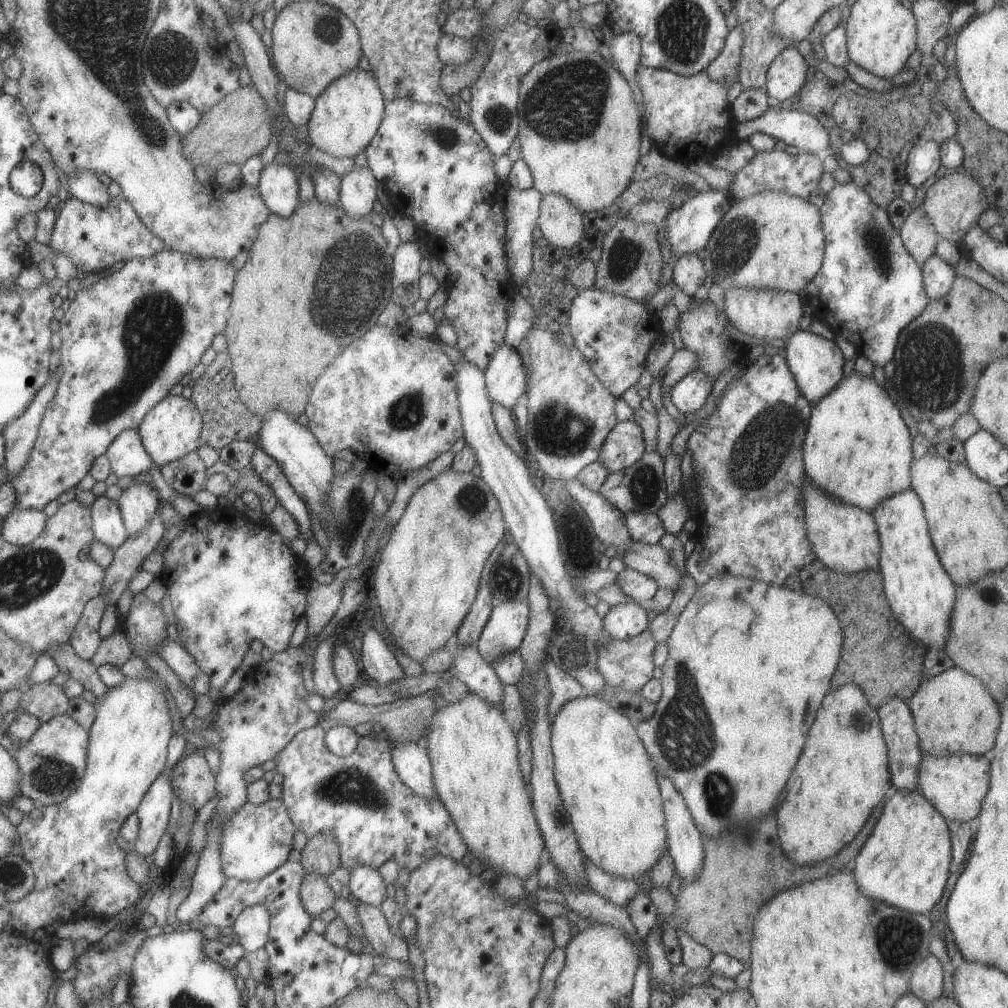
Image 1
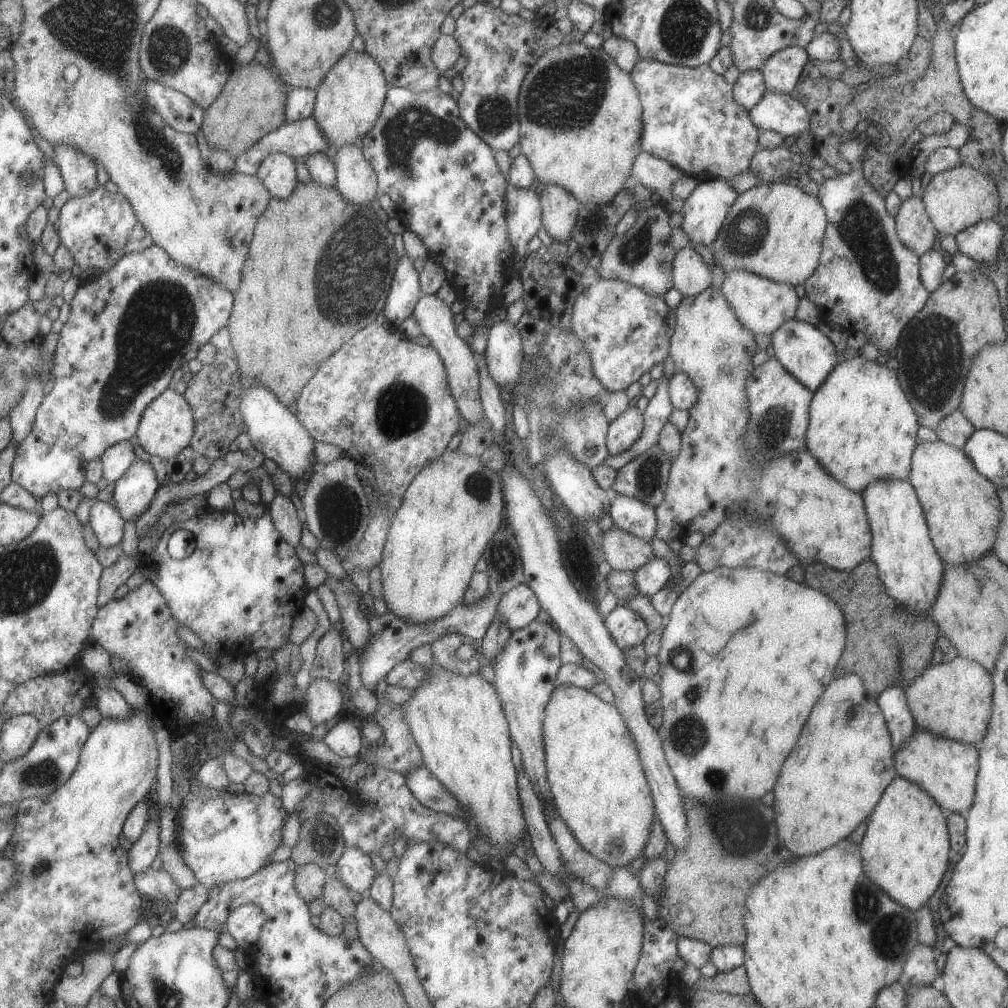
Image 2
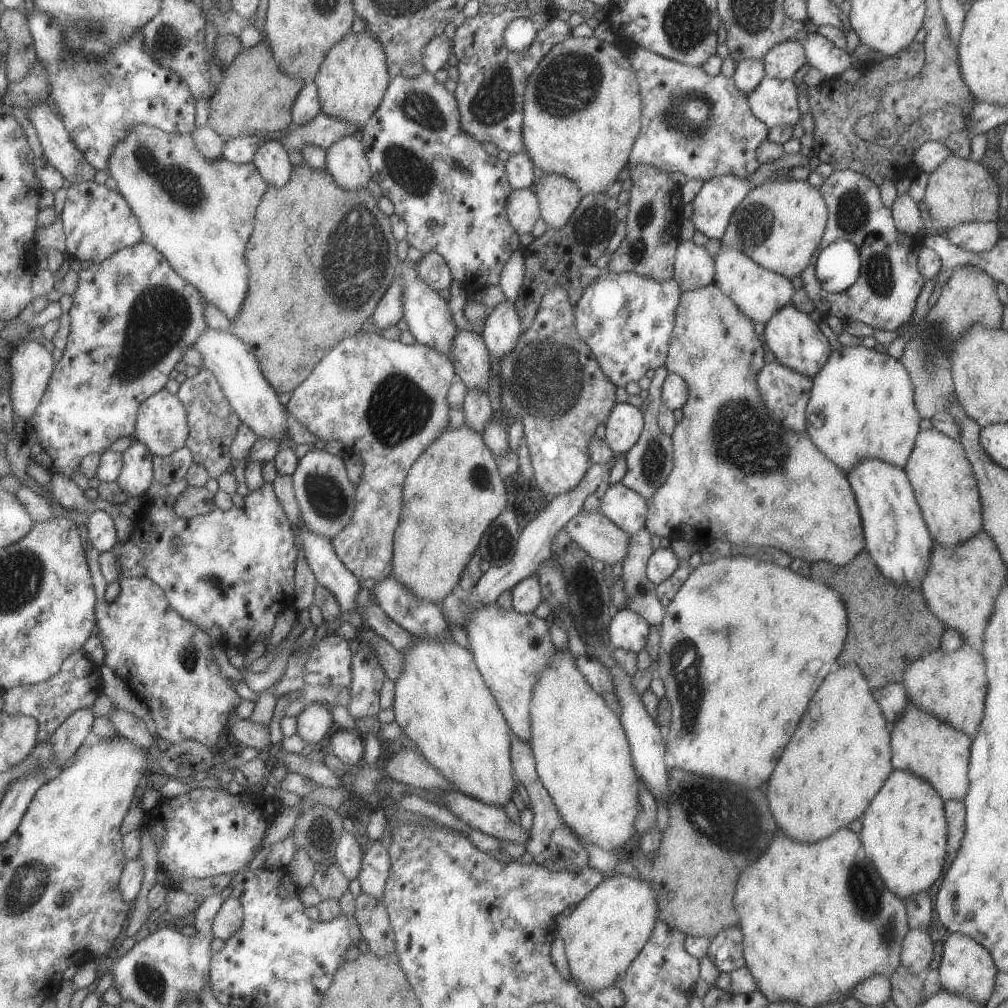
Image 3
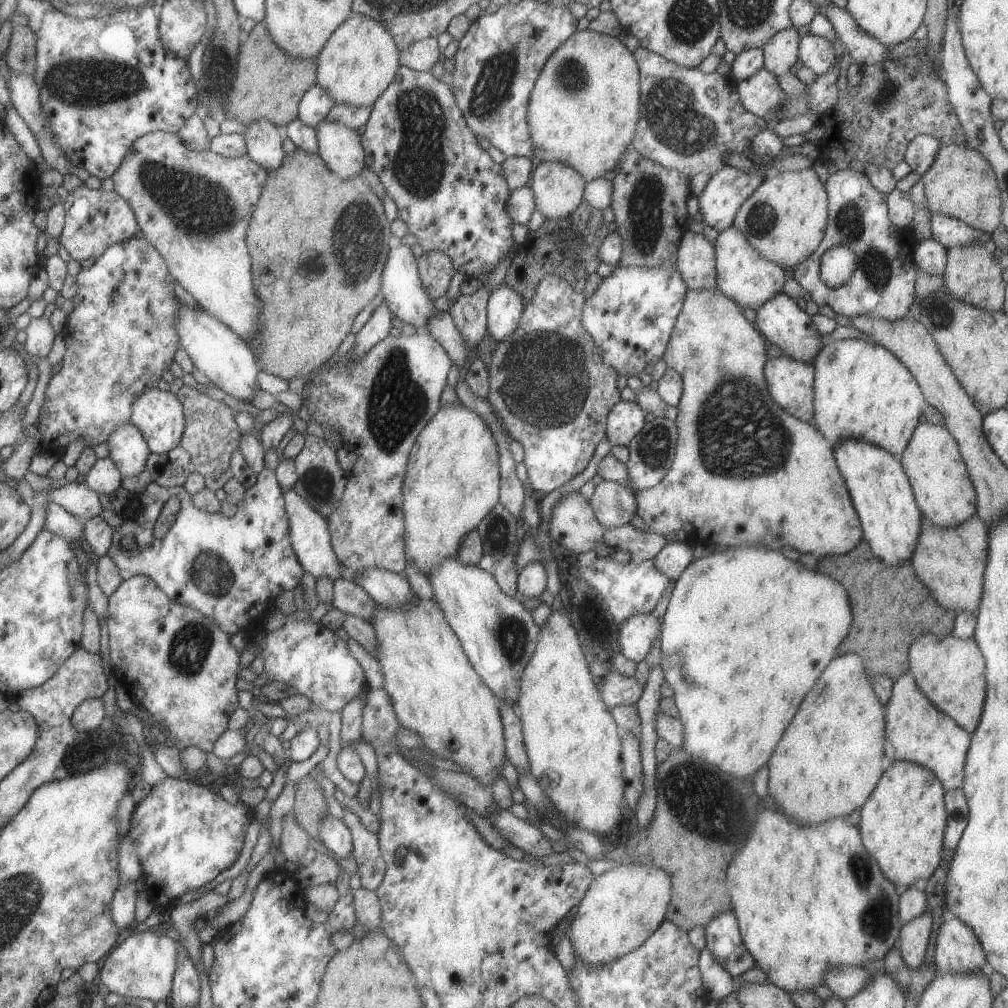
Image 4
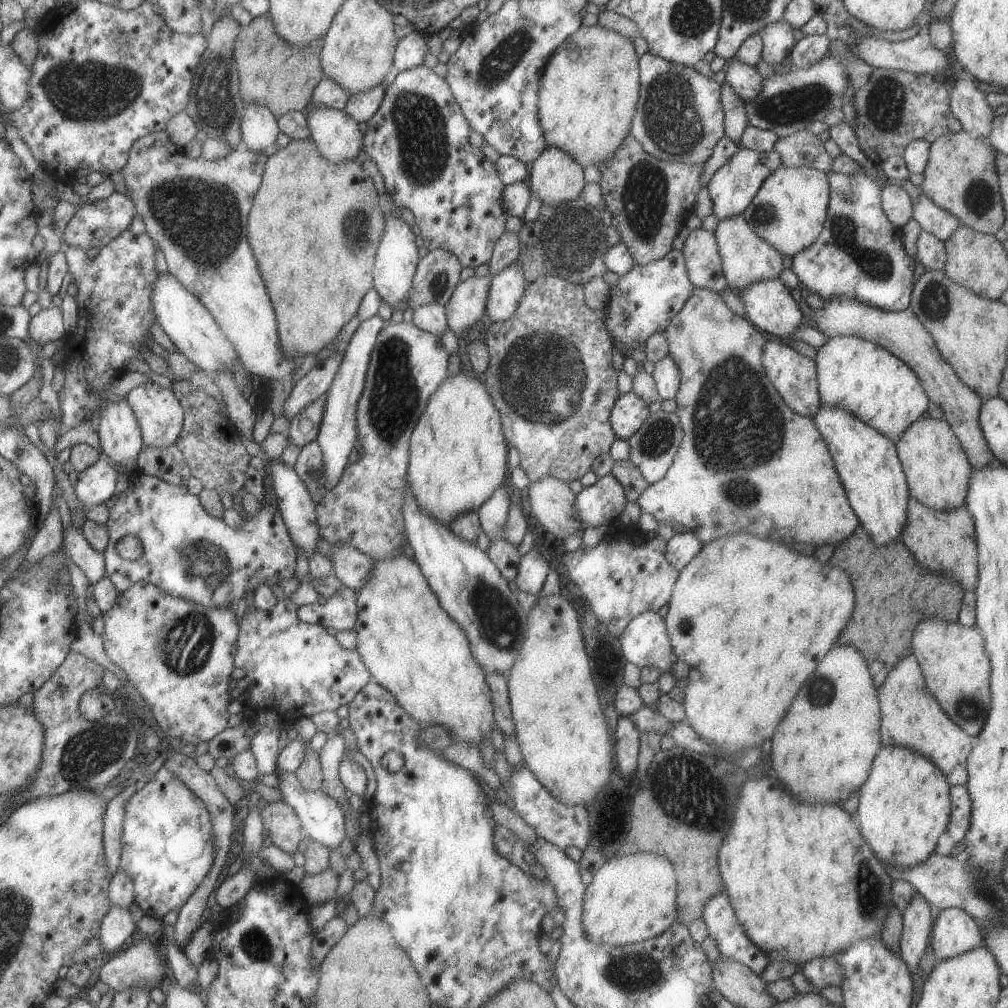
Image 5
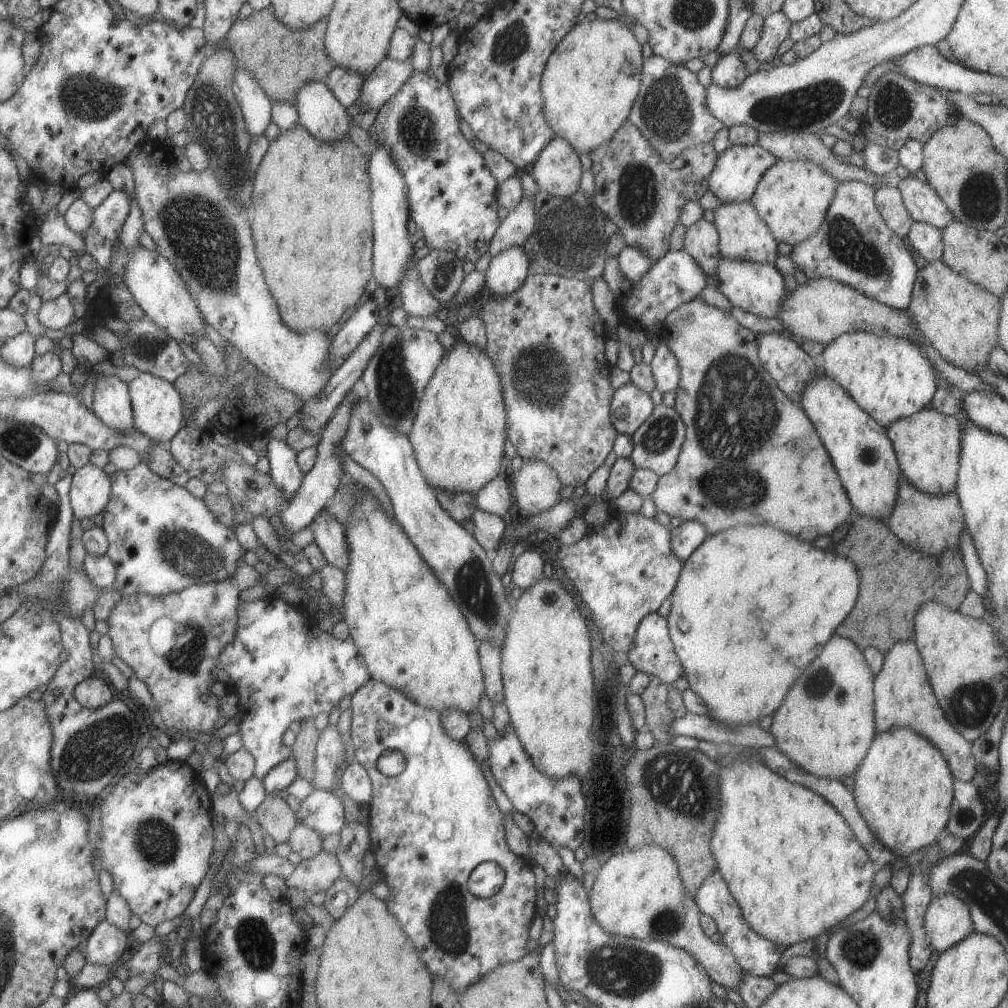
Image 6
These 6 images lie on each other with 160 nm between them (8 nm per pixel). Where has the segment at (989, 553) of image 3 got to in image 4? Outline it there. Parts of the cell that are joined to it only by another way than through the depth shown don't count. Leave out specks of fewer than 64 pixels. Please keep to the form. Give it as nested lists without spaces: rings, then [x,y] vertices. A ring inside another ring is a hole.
[[[976,515],[970,516],[959,526],[946,529],[934,525],[922,516],[916,549],[910,558],[913,574],[918,576],[940,607],[955,614],[966,612],[976,618],[983,590],[987,547],[988,526]]]

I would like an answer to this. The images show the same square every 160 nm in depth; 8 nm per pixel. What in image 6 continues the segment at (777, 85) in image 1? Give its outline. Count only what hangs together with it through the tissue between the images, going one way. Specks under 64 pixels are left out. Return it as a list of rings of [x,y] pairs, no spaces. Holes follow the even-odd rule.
[[[780,11],[765,16],[759,40],[752,49],[757,62],[769,63],[775,58],[778,46],[788,38],[790,24],[791,22]]]

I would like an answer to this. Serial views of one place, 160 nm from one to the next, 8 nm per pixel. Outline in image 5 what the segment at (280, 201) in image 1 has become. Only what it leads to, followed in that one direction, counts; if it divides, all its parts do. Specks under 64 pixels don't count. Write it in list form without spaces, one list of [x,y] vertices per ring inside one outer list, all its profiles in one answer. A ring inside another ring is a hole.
[[[250,103],[244,107],[240,122],[241,146],[268,155],[279,132],[276,118],[266,106]]]

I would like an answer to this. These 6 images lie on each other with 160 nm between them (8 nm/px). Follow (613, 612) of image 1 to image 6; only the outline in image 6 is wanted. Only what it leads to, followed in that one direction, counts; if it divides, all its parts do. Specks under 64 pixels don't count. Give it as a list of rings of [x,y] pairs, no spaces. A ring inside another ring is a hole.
[[[657,612],[647,614],[637,624],[633,646],[626,654],[635,671],[655,676],[667,686],[683,675],[669,639],[667,620]]]

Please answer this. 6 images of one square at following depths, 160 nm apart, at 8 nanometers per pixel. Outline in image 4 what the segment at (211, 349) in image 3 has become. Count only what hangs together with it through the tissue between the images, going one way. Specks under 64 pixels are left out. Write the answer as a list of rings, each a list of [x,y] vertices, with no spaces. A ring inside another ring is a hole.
[[[178,302],[176,315],[176,335],[180,348],[185,350],[193,366],[203,373],[213,387],[219,388],[229,396],[250,402],[257,392],[255,375],[259,372],[257,360],[249,345],[220,320],[197,307],[189,307]]]

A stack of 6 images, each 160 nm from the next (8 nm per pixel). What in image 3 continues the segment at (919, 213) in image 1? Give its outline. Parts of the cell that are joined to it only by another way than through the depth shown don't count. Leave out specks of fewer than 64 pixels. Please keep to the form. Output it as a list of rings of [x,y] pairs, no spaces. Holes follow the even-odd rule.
[[[906,193],[895,198],[890,210],[895,229],[920,240],[923,238],[921,229],[924,228],[924,225],[917,205]]]

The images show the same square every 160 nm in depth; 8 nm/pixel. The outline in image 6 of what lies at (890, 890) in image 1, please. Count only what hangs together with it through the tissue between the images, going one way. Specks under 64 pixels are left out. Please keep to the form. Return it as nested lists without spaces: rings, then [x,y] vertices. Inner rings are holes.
[[[895,727],[882,733],[876,732],[867,756],[859,763],[853,778],[852,795],[870,833],[898,857],[905,857],[919,848],[935,844],[937,834],[946,828],[955,780],[939,750],[911,729]]]

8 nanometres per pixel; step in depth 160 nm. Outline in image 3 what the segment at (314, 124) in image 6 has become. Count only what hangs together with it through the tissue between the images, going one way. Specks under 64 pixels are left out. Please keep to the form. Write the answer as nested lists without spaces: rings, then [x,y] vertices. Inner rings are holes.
[[[355,136],[335,140],[325,151],[325,168],[343,190],[366,188],[371,178],[363,146]]]

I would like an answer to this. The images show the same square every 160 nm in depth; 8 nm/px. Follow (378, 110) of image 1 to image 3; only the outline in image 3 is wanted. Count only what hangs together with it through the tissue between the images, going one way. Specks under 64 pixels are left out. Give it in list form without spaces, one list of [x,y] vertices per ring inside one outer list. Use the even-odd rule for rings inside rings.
[[[366,30],[347,32],[339,42],[335,42],[327,50],[325,59],[317,68],[313,83],[316,85],[320,113],[351,122],[360,130],[375,112],[375,108],[380,106],[389,80],[387,60],[379,40]]]

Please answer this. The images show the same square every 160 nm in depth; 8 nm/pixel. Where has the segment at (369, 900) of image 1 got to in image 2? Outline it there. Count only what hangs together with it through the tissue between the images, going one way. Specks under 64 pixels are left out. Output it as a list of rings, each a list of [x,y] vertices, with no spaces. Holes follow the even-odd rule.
[[[355,847],[345,848],[333,867],[338,880],[352,893],[367,896],[369,885],[376,875],[368,854]]]

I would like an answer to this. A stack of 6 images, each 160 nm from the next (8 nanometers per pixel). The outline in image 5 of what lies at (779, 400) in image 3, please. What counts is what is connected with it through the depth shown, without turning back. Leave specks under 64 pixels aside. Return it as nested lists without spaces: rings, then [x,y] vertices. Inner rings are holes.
[[[775,340],[767,341],[763,345],[761,362],[767,375],[771,381],[773,388],[783,399],[783,402],[793,412],[804,417],[811,417],[819,410],[820,396],[816,383],[816,366],[814,361],[797,353],[793,348],[780,344]]]

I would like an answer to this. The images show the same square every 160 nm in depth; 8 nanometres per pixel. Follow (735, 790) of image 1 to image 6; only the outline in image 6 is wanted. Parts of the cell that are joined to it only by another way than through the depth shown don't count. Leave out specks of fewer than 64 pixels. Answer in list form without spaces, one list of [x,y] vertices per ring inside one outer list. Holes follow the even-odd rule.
[[[738,525],[716,534],[707,536],[698,548],[687,560],[683,562],[683,568],[677,580],[677,584],[669,597],[671,610],[666,617],[669,639],[671,640],[673,651],[683,668],[683,676],[689,684],[689,689],[695,693],[703,704],[707,707],[710,719],[738,727],[741,725],[758,724],[759,718],[773,716],[783,702],[787,690],[795,682],[795,678],[803,672],[803,668],[823,650],[823,644],[831,638],[835,628],[843,622],[847,614],[853,609],[857,601],[860,587],[857,570],[855,566],[847,560],[837,556],[835,552],[828,549],[815,548],[812,542],[803,542],[799,538],[793,538],[785,532],[779,532],[771,526],[745,526]]]

